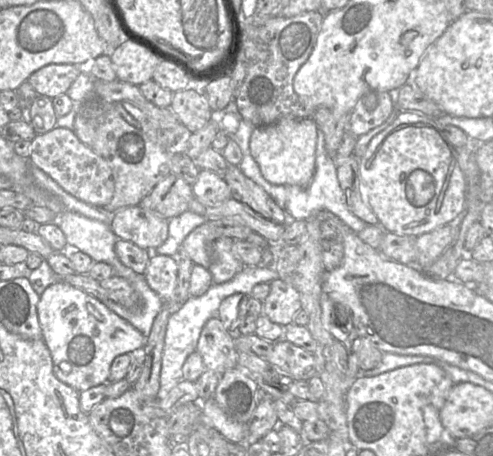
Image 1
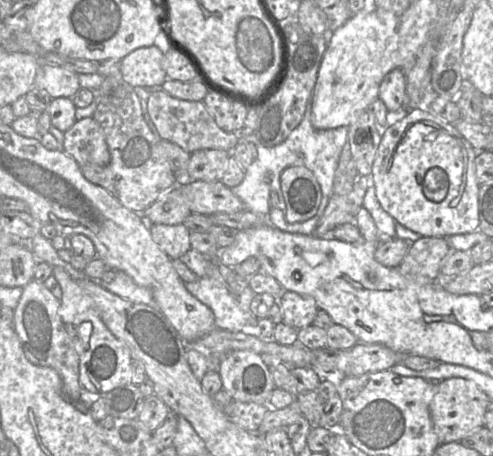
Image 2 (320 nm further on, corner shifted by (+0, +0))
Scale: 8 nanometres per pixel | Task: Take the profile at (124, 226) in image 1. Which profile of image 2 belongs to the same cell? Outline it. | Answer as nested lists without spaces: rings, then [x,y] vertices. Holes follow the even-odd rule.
[[[183,223],[149,224],[149,229],[153,241],[171,259],[180,259],[191,249],[190,230]]]

